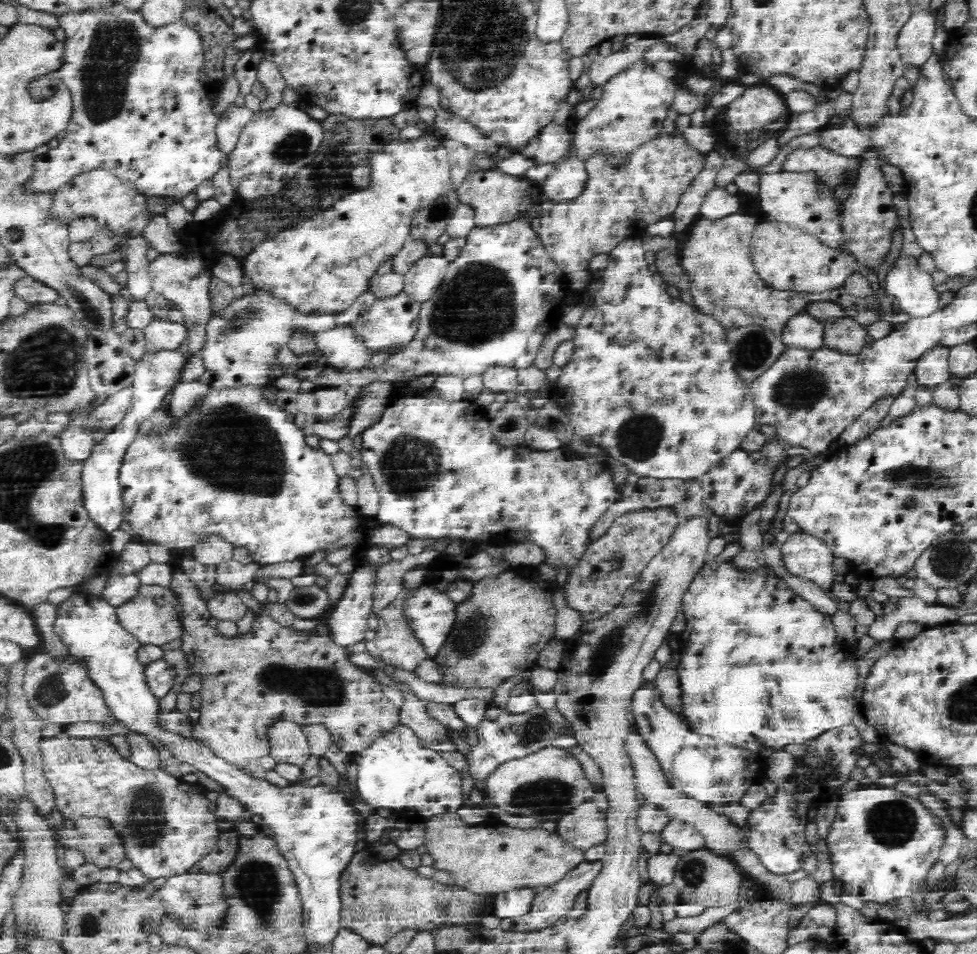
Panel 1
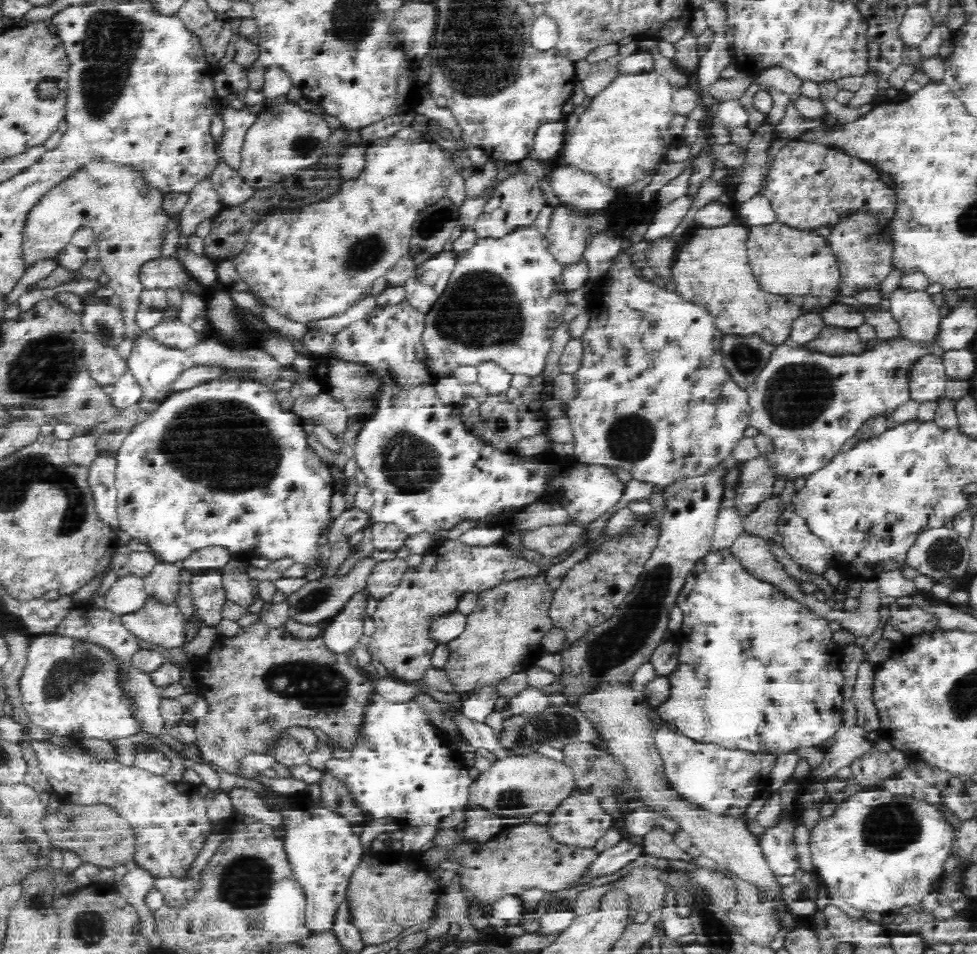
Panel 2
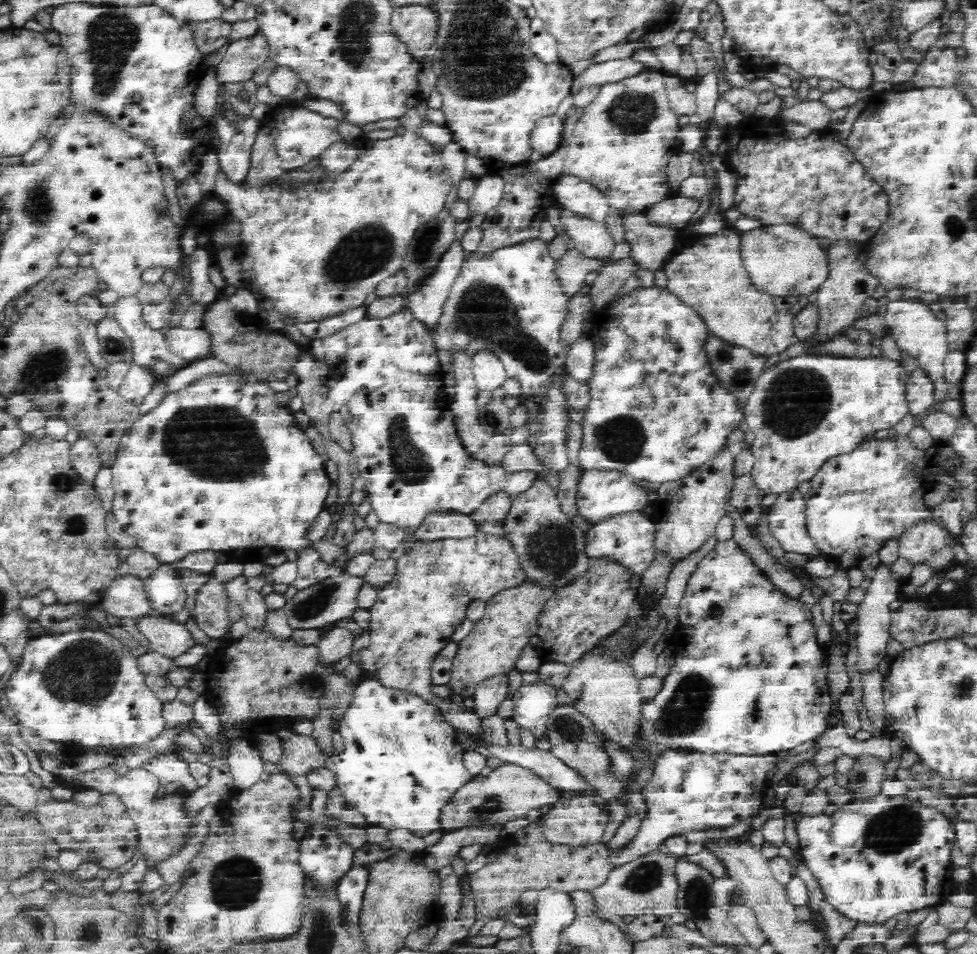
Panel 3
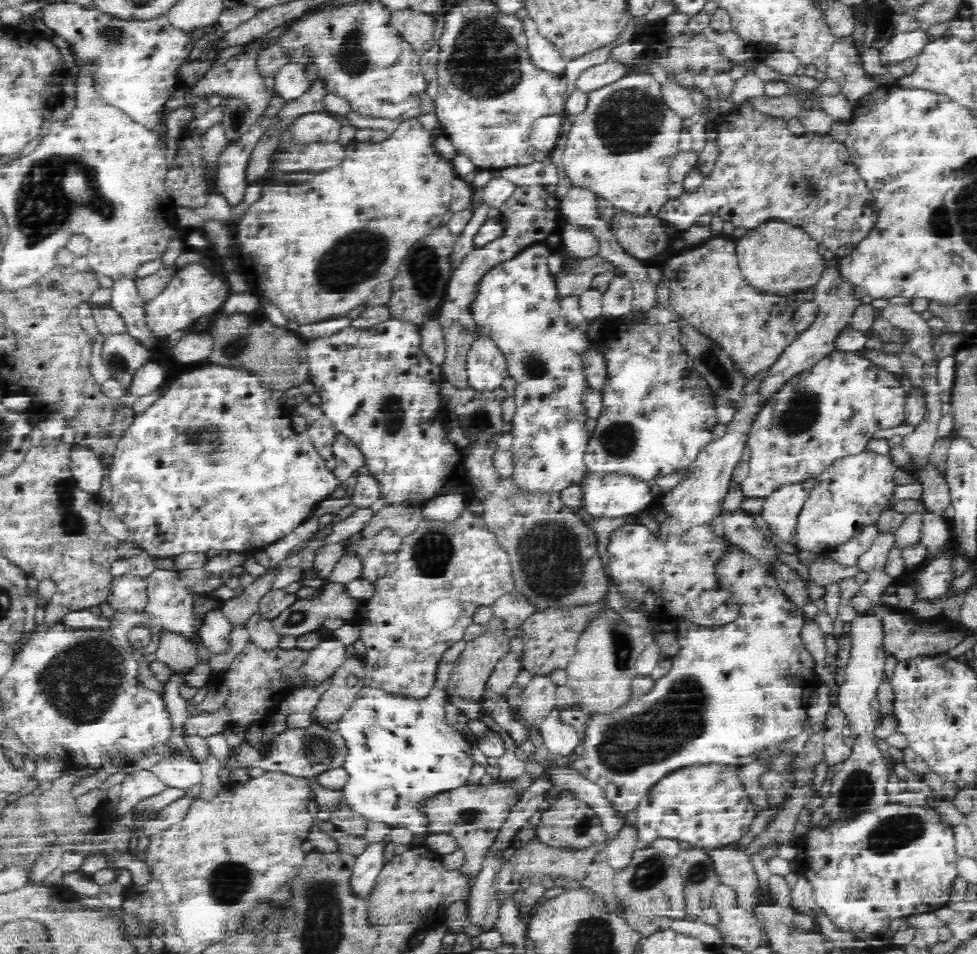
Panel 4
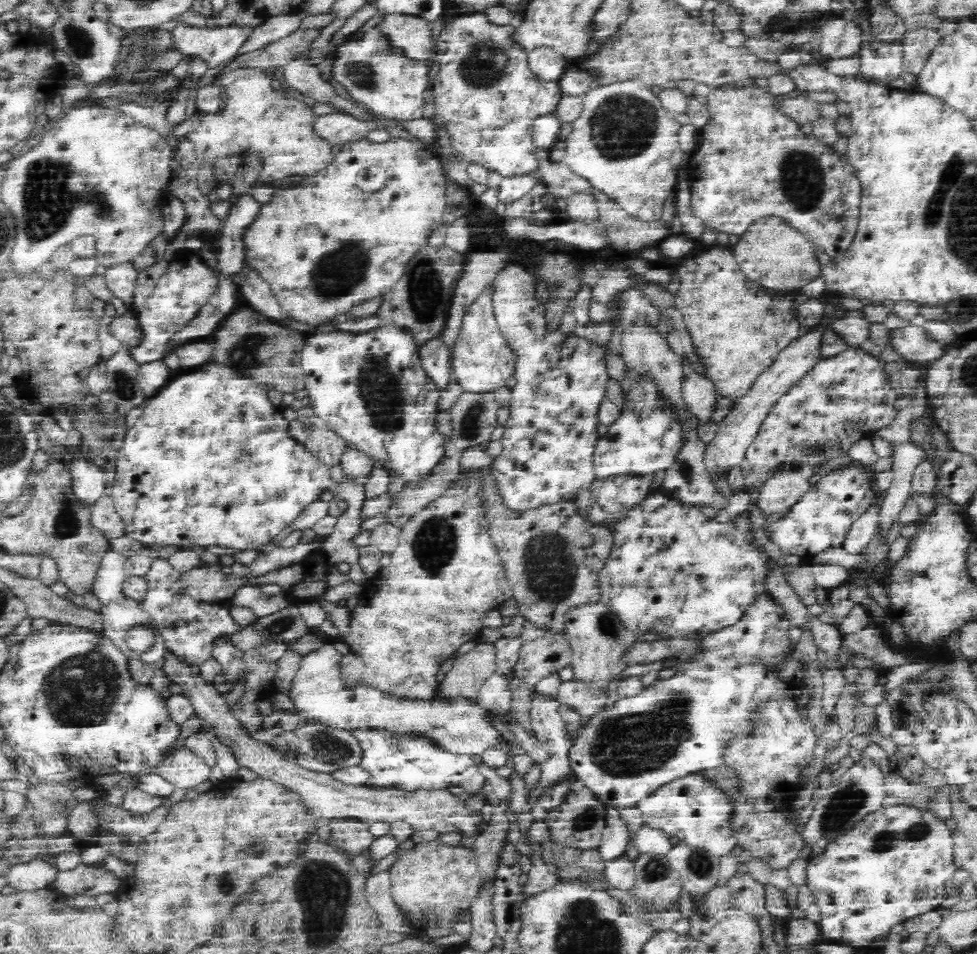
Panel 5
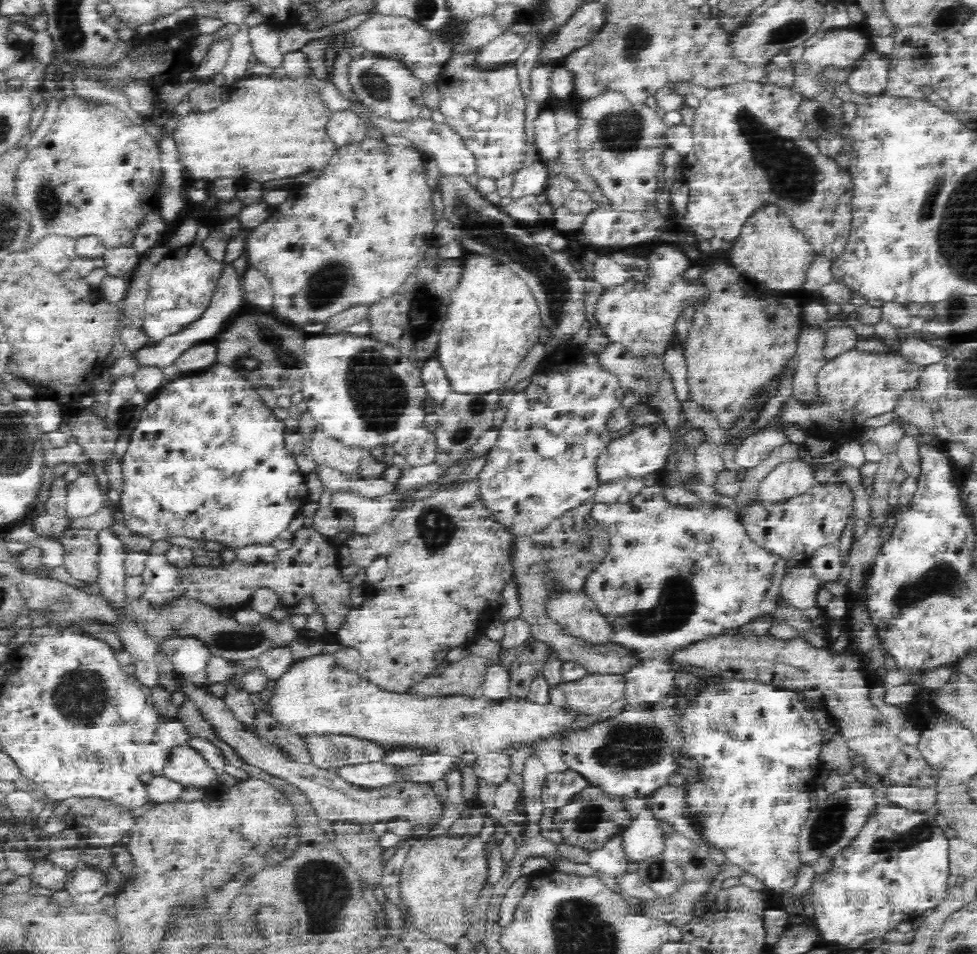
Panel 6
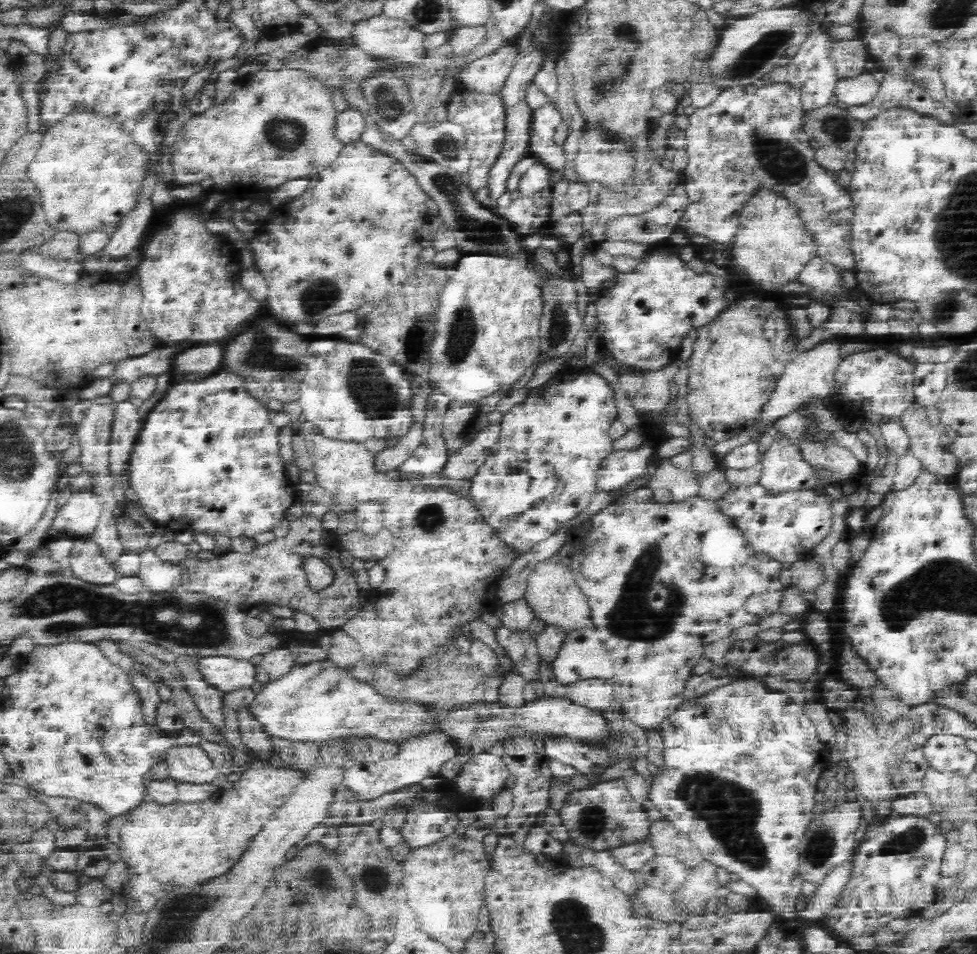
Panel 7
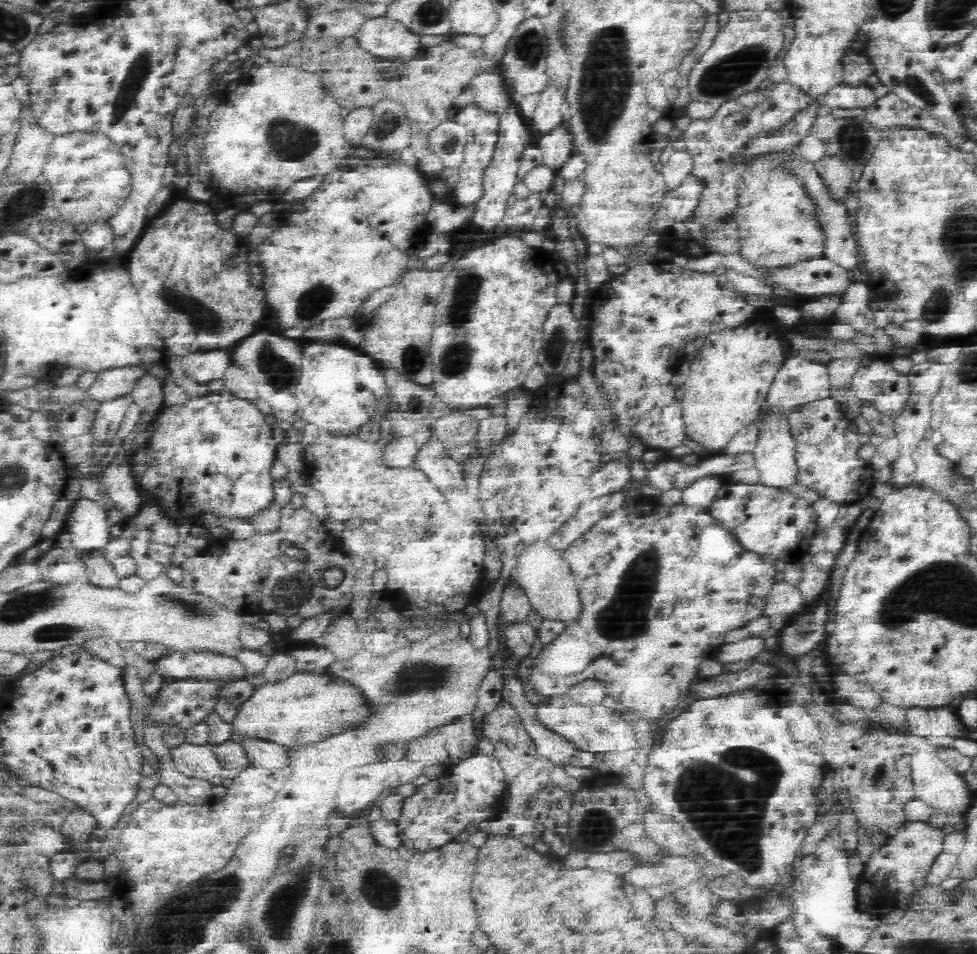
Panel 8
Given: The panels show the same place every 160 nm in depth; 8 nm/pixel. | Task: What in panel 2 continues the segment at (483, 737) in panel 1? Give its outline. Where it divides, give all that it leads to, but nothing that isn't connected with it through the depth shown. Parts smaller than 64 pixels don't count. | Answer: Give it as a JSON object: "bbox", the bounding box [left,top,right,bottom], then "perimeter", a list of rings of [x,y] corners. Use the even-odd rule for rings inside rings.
{"bbox":[498,704,598,755],"perimeter":[[[551,704],[544,712],[530,714],[530,716],[525,714],[522,716],[512,715],[504,720],[502,734],[498,736],[502,747],[506,747],[506,749],[510,749],[512,753],[518,755],[533,754],[542,744],[548,744],[555,738],[564,741],[576,740],[589,743],[598,740],[597,730],[593,727],[593,724],[576,707],[570,704],[562,706]]]}

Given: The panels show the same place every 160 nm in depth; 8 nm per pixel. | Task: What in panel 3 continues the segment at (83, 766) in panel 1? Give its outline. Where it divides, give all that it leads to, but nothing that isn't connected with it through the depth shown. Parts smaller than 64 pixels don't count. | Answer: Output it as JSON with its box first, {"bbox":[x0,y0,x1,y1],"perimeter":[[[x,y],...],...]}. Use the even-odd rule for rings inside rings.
{"bbox":[38,752,190,871],"perimeter":[[[38,752],[38,760],[42,768],[56,776],[64,779],[64,785],[76,792],[80,788],[98,789],[102,794],[116,793],[126,805],[127,811],[134,820],[139,833],[139,851],[147,858],[147,863],[151,866],[150,871],[155,871],[154,862],[162,862],[177,854],[182,840],[186,838],[186,833],[190,831],[190,818],[181,809],[185,792],[175,792],[169,790],[162,797],[156,797],[160,790],[159,778],[156,778],[144,767],[131,769],[124,776],[119,776],[112,767],[102,768],[102,770],[90,770],[90,772],[77,772],[73,762],[69,762],[65,768],[59,768],[60,760],[44,752]]]}

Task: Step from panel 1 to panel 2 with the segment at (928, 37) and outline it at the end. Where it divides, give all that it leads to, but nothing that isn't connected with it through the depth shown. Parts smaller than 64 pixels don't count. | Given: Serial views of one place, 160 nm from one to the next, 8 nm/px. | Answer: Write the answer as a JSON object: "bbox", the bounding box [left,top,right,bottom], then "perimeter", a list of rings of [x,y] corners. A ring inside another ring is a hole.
{"bbox":[899,3,934,48],"perimeter":[[[926,3],[915,4],[907,9],[899,27],[900,36],[906,45],[916,48],[930,34],[934,22]]]}

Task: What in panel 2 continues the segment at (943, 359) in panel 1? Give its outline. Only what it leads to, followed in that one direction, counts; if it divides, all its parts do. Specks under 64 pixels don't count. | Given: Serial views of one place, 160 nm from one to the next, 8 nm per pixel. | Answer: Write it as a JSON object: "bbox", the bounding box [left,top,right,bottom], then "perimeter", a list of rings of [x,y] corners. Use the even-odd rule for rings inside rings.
{"bbox":[909,355,947,405],"perimeter":[[[925,355],[914,364],[909,374],[910,399],[919,405],[940,400],[945,397],[947,380],[942,357]]]}

